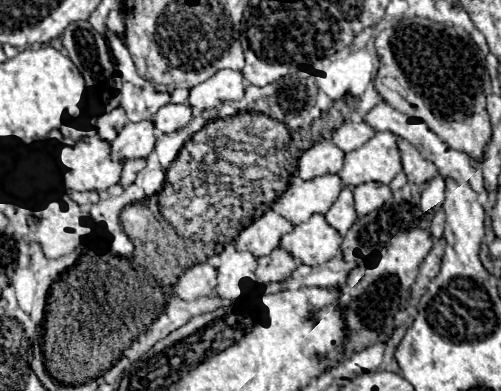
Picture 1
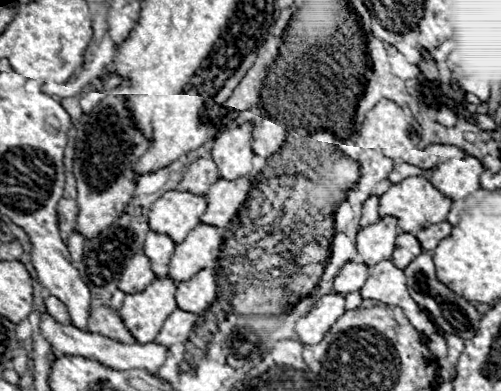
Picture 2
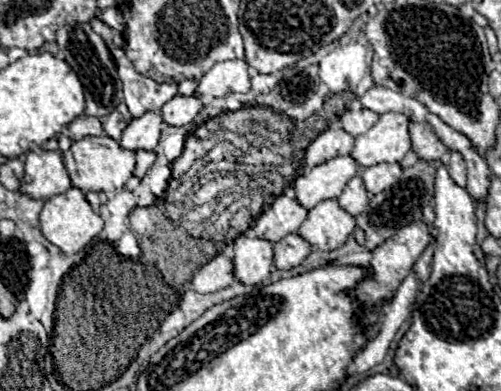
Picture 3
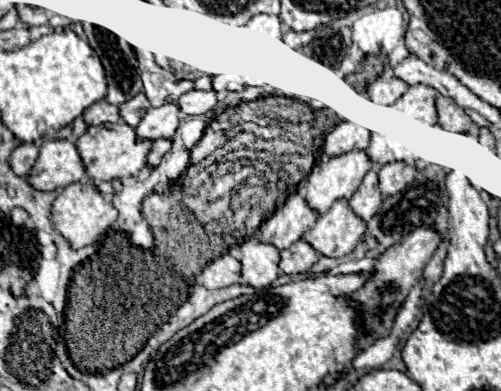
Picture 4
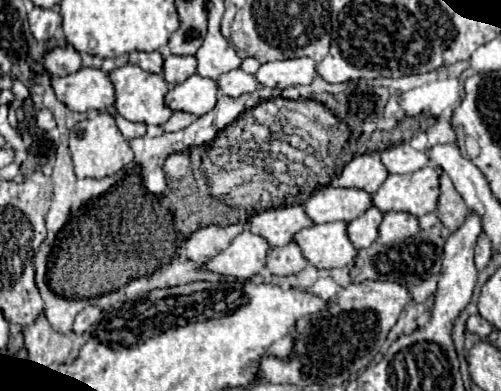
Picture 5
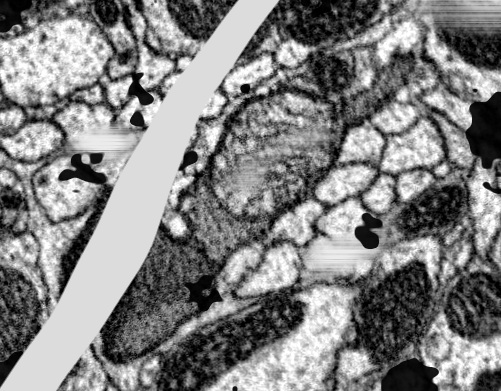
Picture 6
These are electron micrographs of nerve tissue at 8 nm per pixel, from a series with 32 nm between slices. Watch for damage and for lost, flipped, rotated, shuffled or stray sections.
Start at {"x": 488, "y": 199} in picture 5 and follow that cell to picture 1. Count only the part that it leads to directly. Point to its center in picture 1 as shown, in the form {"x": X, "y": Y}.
{"x": 457, "y": 165}

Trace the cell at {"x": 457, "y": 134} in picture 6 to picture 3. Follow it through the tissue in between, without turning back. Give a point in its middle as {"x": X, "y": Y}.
{"x": 426, "y": 146}

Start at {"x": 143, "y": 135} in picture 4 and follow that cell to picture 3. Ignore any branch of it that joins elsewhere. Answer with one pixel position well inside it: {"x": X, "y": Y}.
{"x": 143, "y": 134}

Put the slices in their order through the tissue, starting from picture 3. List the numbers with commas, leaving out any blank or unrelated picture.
3, 4, 1, 2, 5, 6

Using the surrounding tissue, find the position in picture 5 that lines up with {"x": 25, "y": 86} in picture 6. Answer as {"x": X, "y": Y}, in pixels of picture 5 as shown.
{"x": 88, "y": 28}

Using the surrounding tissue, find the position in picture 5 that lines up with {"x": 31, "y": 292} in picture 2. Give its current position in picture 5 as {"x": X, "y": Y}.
{"x": 491, "y": 282}

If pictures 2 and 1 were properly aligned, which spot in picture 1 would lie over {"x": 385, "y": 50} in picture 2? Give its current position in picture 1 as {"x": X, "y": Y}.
{"x": 31, "y": 305}

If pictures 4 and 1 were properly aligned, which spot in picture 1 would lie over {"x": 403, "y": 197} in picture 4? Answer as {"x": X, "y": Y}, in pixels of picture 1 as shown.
{"x": 380, "y": 213}

